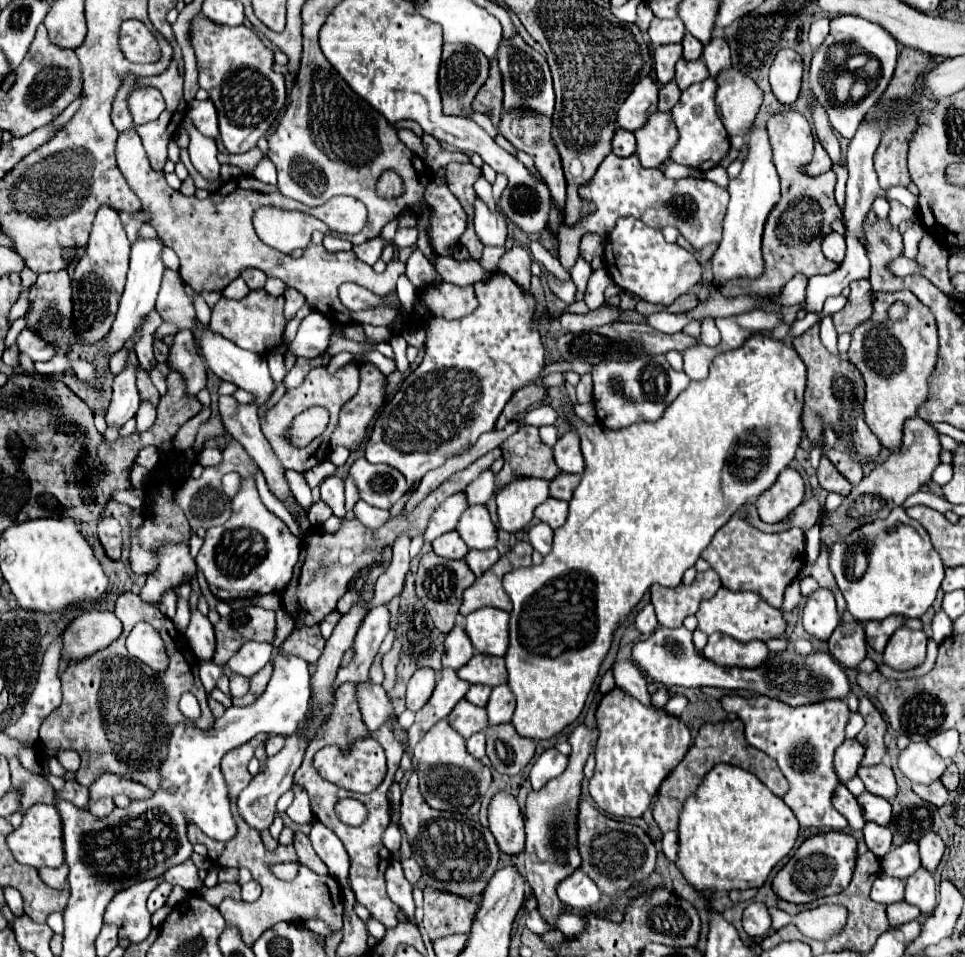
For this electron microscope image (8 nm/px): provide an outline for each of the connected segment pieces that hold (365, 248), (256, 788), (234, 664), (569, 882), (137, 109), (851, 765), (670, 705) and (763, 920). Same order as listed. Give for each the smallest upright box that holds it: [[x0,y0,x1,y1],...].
[[354,238,386,266],[238,730,306,830],[226,642,274,678],[558,870,602,910],[128,88,164,127],[834,740,864,784],[665,695,688,716],[742,902,772,938]]

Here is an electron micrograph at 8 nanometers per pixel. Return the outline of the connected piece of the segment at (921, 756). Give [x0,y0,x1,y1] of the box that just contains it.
[898,742,946,784]

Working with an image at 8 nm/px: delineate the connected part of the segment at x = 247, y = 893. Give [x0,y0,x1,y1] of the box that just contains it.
[242,882,260,902]

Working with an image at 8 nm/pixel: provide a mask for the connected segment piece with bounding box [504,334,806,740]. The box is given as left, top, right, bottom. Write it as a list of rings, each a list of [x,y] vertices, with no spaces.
[[[754,334],[744,346],[718,354],[710,366],[710,376],[700,382],[692,382],[674,404],[670,404],[664,412],[664,416],[656,422],[640,422],[630,428],[622,430],[608,430],[598,424],[586,424],[580,418],[572,418],[572,428],[580,432],[582,440],[582,454],[586,460],[586,470],[582,472],[582,482],[574,490],[574,496],[570,500],[570,514],[564,526],[556,530],[556,542],[548,556],[544,556],[542,564],[528,566],[528,568],[516,568],[504,576],[504,590],[508,598],[512,600],[512,612],[510,612],[510,646],[504,656],[506,670],[508,670],[508,688],[512,690],[516,698],[516,710],[512,716],[512,724],[520,736],[532,738],[532,740],[546,740],[556,736],[560,730],[564,730],[568,724],[572,724],[586,700],[588,694],[598,678],[600,664],[604,662],[616,628],[620,622],[624,622],[630,612],[636,608],[636,604],[642,600],[644,592],[652,584],[660,586],[678,586],[682,582],[682,574],[696,564],[702,550],[710,544],[712,536],[718,528],[722,528],[730,516],[746,502],[758,498],[766,488],[770,488],[778,474],[792,462],[796,448],[802,438],[802,404],[804,404],[804,390],[806,390],[806,364],[800,360],[798,352],[792,346],[786,346],[784,342],[776,338],[768,338],[762,334]]]

